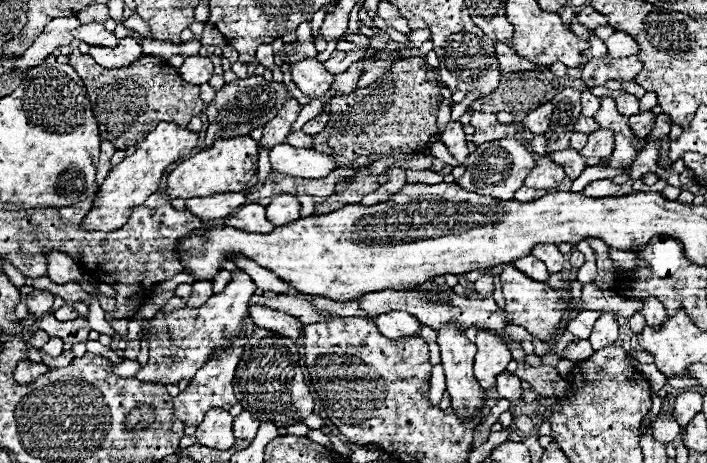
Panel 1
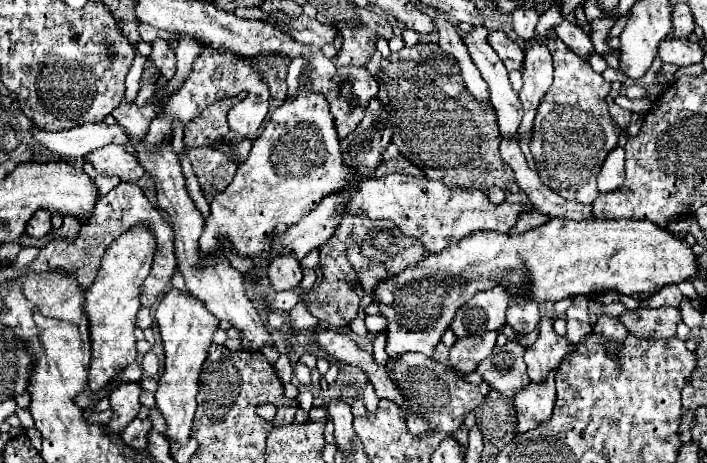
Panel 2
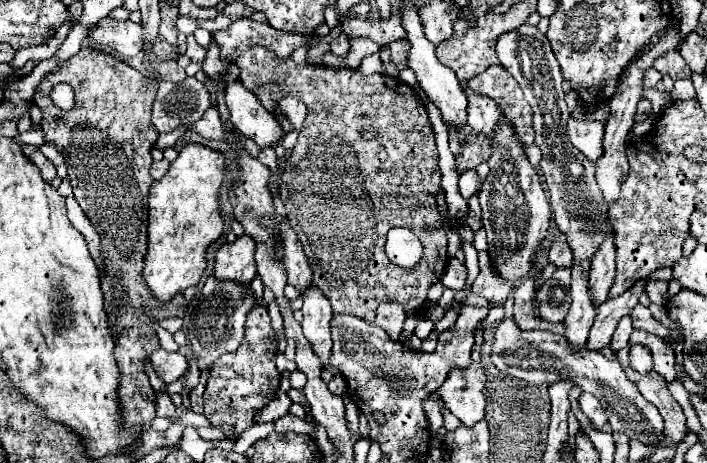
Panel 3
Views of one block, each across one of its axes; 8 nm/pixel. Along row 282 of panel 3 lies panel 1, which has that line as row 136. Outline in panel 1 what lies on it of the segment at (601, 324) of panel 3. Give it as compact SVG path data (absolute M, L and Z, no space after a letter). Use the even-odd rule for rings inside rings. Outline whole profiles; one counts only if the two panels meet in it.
M640 112L640 114L634 114L628 118L628 124L632 126L632 132L638 136L638 138L646 138L654 126L654 120L656 116L652 112Z

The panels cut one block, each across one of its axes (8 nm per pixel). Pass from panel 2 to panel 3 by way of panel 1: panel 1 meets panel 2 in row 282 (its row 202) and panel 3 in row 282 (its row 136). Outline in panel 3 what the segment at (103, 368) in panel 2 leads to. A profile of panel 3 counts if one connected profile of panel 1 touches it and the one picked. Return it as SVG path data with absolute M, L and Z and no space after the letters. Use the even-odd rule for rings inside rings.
M186 144L162 180L156 180L148 196L148 252L142 276L156 300L168 302L190 286L196 286L206 270L206 250L224 234L224 218L218 212L218 188L224 178L224 156L198 144Z

